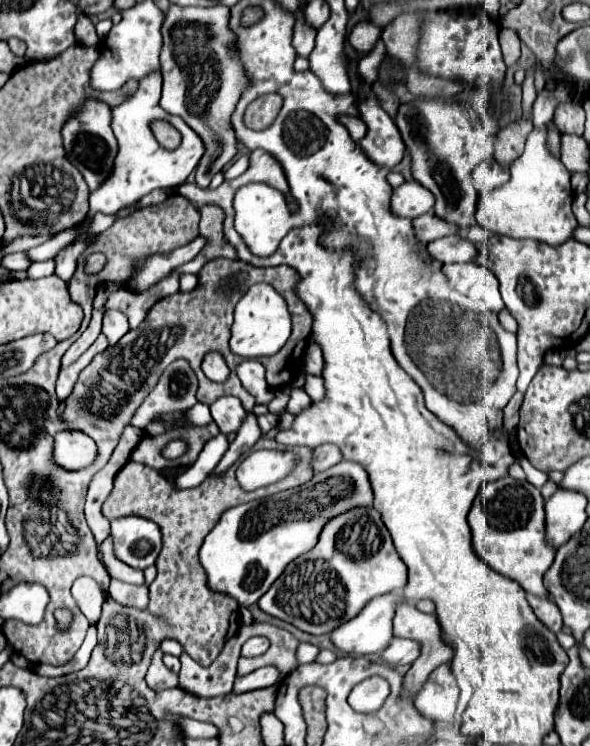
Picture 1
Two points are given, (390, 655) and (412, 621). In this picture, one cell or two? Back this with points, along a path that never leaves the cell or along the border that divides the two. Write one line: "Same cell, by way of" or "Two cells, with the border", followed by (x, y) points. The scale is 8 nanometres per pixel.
Two cells, with the border (394, 637), (408, 638), (409, 640), (414, 640), (415, 642), (419, 643), (419, 657), (416, 659), (415, 662), (413, 662), (413, 664), (407, 667)

